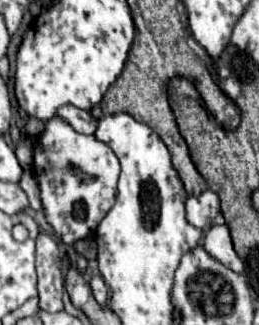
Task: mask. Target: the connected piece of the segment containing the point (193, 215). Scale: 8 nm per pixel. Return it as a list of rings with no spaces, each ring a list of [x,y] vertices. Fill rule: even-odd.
[[[211,189],[203,191],[201,195],[197,197],[187,197],[185,201],[185,215],[187,215],[187,221],[191,225],[195,225],[197,229],[205,229],[207,225],[213,223],[213,219],[217,217],[219,213],[219,197],[217,193],[213,193]]]

